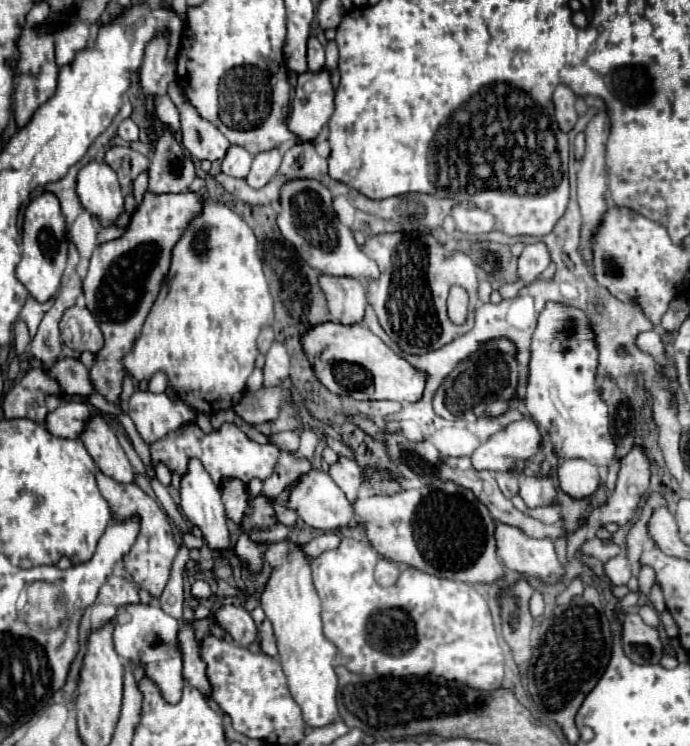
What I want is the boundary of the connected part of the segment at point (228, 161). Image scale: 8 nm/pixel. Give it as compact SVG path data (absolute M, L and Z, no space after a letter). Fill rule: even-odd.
M230 145L222 159L222 173L232 177L246 177L252 165L252 155L242 145Z

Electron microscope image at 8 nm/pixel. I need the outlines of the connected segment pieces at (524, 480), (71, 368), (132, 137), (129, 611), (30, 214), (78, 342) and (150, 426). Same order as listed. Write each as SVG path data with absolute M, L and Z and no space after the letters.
M520 473L518 475L518 483L520 483L518 495L524 499L524 503L528 507L552 505L554 503L556 483L552 481L552 477L540 477L540 475L526 477L524 473Z
M58 359L54 365L46 367L46 373L58 381L66 395L86 397L94 393L88 377L88 367L84 367L78 359Z
M124 119L120 125L118 125L118 135L124 139L124 141L136 141L138 139L138 127L132 119Z
M154 601L148 605L132 603L132 605L118 607L118 613L112 619L112 625L114 625L112 635L114 635L116 653L122 655L124 659L130 659L132 663L142 663L146 669L146 675L150 675L150 679L158 683L162 697L168 703L178 703L178 699L182 697L182 689L184 689L182 655L176 645L180 623L174 617L166 615L160 609L160 605Z
M46 191L40 197L32 199L24 211L22 259L16 267L16 275L36 301L44 303L56 295L60 281L62 281L62 275L64 275L64 267L66 267L68 245L70 245L68 227L66 227L66 219L62 215L58 197L54 193Z
M72 305L64 311L60 319L60 337L62 343L70 349L82 353L82 351L100 351L102 349L102 331L96 325L94 317L86 307Z
M136 391L132 395L132 399L128 403L128 415L134 421L134 425L136 425L136 429L142 435L146 445L152 445L154 441L162 439L168 431L174 431L180 425L184 425L184 423L188 423L188 421L192 421L196 417L196 413L184 401L178 399L174 403L166 393L156 395L156 393L150 393L150 391Z

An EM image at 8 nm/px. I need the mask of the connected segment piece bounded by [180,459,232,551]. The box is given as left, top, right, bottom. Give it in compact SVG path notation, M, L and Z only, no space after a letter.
M190 459L188 461L188 469L182 475L180 481L180 509L186 515L186 519L200 527L204 541L214 549L214 551L224 551L232 547L232 539L230 539L230 529L226 523L226 513L224 513L224 505L222 505L222 497L218 491L218 485L214 485L212 477L208 475L208 471L204 469L204 465L198 459Z

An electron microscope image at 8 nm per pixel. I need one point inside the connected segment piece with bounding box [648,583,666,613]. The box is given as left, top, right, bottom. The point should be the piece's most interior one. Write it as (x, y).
(656, 598)

